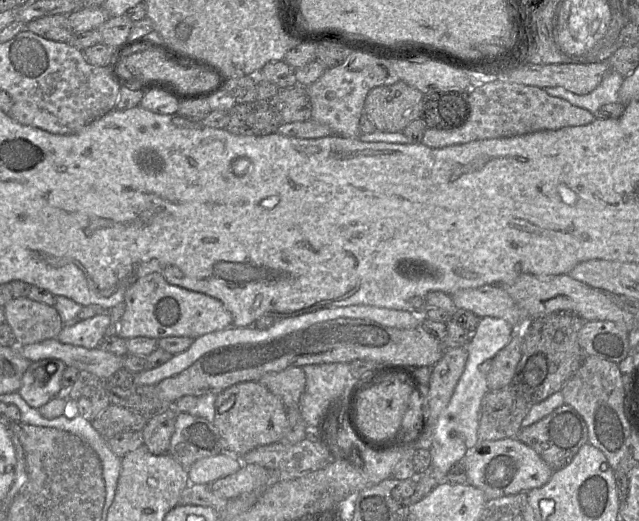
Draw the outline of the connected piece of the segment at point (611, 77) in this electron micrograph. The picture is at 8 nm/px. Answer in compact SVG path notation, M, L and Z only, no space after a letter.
M609 70L599 86L586 95L575 94L564 87L547 87L544 90L550 96L559 97L574 106L584 108L595 114L605 104L620 103L619 89L623 81L622 75L614 70Z

